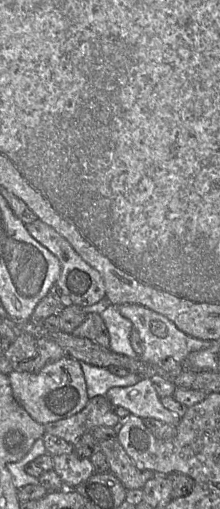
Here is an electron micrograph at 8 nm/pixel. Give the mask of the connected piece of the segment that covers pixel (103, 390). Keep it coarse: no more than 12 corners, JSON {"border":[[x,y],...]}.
{"border":[[83,365],[89,399],[112,387],[132,386],[135,373],[119,377],[108,368]]}

